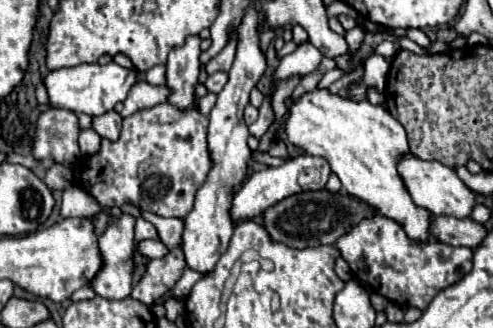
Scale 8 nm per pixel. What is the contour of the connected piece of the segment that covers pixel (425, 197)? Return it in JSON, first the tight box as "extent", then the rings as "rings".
{"extent":[399,154,475,218],"rings":[[[407,154],[399,160],[399,174],[417,206],[427,208],[433,216],[455,216],[467,218],[475,206],[475,192],[463,184],[463,180],[455,174],[453,168],[433,160],[425,162],[413,154]]]}

